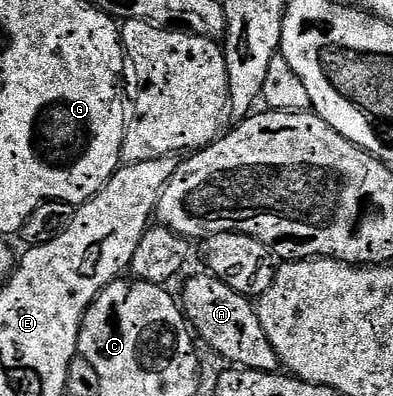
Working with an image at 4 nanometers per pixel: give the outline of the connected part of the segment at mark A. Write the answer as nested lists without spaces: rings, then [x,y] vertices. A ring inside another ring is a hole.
[[[204,274],[193,276],[181,288],[179,303],[189,321],[192,331],[199,337],[200,343],[218,352],[230,365],[239,368],[254,368],[260,372],[276,372],[279,361],[267,334],[257,317],[257,309],[250,297],[239,294],[227,286],[218,276]]]

